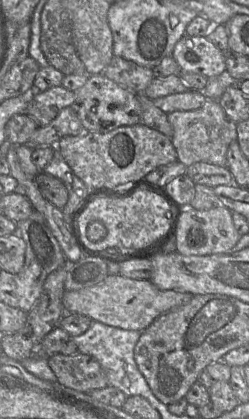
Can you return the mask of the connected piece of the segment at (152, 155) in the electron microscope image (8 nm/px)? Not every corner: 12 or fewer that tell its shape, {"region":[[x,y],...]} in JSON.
{"region":[[142,123],[54,146],[88,189],[138,183],[177,161]]}

